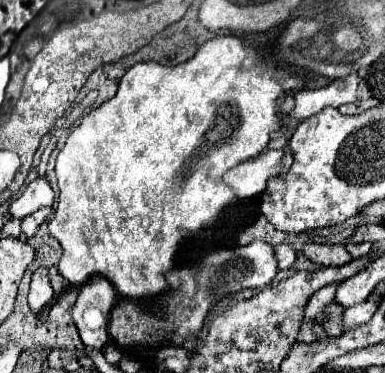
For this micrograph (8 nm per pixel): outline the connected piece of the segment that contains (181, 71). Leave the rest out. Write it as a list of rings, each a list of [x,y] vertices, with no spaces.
[[[218,35],[210,41],[206,41],[192,59],[188,59],[186,63],[174,65],[174,67],[166,67],[166,65],[154,63],[154,61],[136,63],[134,67],[130,67],[120,81],[118,93],[82,117],[82,123],[68,135],[64,147],[60,149],[60,153],[56,157],[56,177],[58,177],[60,201],[58,201],[58,213],[48,223],[48,229],[50,229],[50,235],[56,237],[62,245],[62,259],[58,263],[58,273],[66,281],[70,281],[70,285],[76,285],[76,287],[80,287],[82,283],[86,283],[88,279],[92,279],[96,275],[104,277],[114,285],[114,289],[122,297],[128,297],[128,299],[146,299],[146,297],[154,297],[154,295],[168,291],[166,273],[172,271],[172,263],[174,263],[180,241],[198,235],[202,229],[214,227],[214,223],[218,223],[218,215],[222,215],[222,211],[226,207],[230,207],[230,203],[238,201],[238,197],[232,193],[232,189],[228,185],[220,183],[222,175],[230,167],[234,167],[250,157],[256,157],[266,149],[270,135],[282,127],[282,119],[278,117],[278,111],[280,111],[278,101],[282,101],[282,97],[286,93],[296,91],[298,87],[306,87],[304,77],[274,67],[262,55],[260,49],[248,45],[238,35]]]

